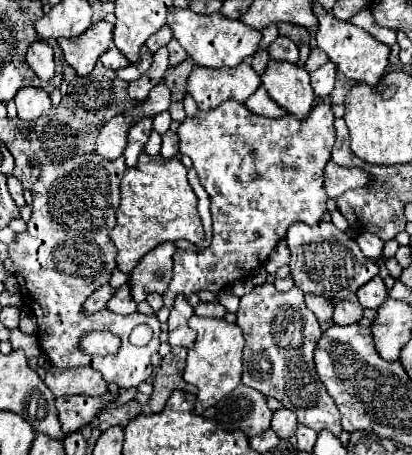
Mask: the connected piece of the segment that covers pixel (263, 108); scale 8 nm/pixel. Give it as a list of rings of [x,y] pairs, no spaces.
[[[263,85],[245,101],[247,109],[251,109],[255,115],[265,115],[265,117],[281,117],[285,115],[287,111],[283,107],[279,107],[275,101],[271,101],[271,97],[267,95],[267,91],[263,89]]]

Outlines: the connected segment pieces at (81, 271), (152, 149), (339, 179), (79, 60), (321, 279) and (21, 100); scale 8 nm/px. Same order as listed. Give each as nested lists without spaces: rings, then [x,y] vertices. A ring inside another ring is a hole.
[[[97,153],[79,155],[73,159],[67,159],[59,165],[43,165],[43,173],[31,189],[31,193],[33,193],[31,221],[27,223],[27,231],[19,233],[15,243],[9,245],[9,257],[15,263],[15,277],[19,281],[21,295],[23,295],[23,299],[31,301],[31,309],[37,317],[37,323],[39,323],[37,337],[39,337],[41,351],[51,359],[51,363],[59,369],[89,365],[89,367],[97,369],[107,383],[113,381],[119,387],[129,389],[129,387],[139,387],[153,373],[149,357],[159,349],[159,343],[161,343],[159,341],[161,325],[159,325],[157,317],[155,315],[139,315],[139,313],[117,315],[107,309],[103,313],[95,313],[95,317],[83,317],[83,313],[81,313],[85,299],[95,289],[109,283],[111,273],[115,269],[117,249],[109,239],[109,229],[115,225],[115,211],[119,207],[119,181],[121,181],[125,169],[127,169],[125,157],[119,157],[117,161],[107,161],[107,159],[99,157]],[[139,323],[145,323],[153,329],[153,339],[145,347],[135,347],[129,343],[129,335],[131,335],[133,327]],[[91,331],[109,331],[109,333],[119,335],[123,341],[119,353],[117,355],[89,355],[89,357],[85,357],[85,353],[79,349],[79,341],[83,335],[87,335]]]
[[[155,130],[152,131],[148,142],[145,145],[144,151],[148,155],[156,156],[160,154],[162,137]]]
[[[329,161],[327,169],[325,169],[325,191],[331,199],[337,199],[339,195],[343,195],[349,189],[357,189],[357,187],[369,187],[371,185],[371,173],[357,169],[357,167],[339,167],[337,163]]]
[[[99,21],[91,25],[83,35],[71,39],[59,39],[65,61],[77,71],[77,75],[89,75],[97,59],[113,45],[113,25]]]
[[[319,221],[309,227],[303,223],[291,225],[287,231],[287,245],[291,251],[289,269],[295,279],[295,285],[303,293],[315,293],[331,299],[333,303],[353,297],[353,293],[379,275],[377,261],[367,259],[361,249],[351,241],[345,231],[339,231],[331,221]]]
[[[21,89],[13,101],[17,105],[19,119],[23,119],[23,121],[39,119],[43,113],[47,113],[51,109],[49,93],[43,89]]]

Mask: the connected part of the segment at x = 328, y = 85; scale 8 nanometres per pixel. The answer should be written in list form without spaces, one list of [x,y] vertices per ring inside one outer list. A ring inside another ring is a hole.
[[[331,61],[311,73],[311,87],[313,87],[317,97],[327,97],[333,91],[335,73],[337,73],[337,69],[335,69],[335,65]]]

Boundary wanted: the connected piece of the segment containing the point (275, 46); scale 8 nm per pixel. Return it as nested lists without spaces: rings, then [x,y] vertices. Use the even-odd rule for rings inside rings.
[[[279,35],[279,37],[269,45],[269,59],[297,63],[297,61],[299,61],[299,47],[297,47],[289,37],[281,37],[281,35]]]

